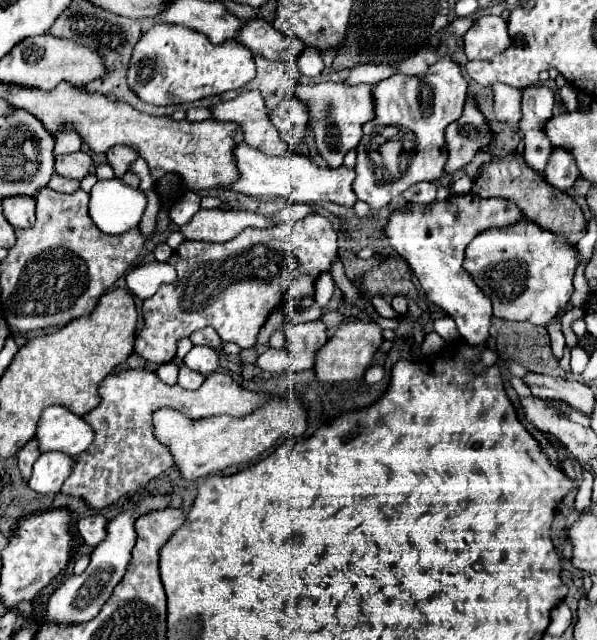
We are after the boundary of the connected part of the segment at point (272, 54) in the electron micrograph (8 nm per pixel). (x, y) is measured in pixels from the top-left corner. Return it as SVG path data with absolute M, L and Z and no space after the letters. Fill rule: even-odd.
M255 18L249 22L243 22L241 30L237 32L237 40L245 44L253 54L265 56L269 60L287 60L293 62L299 52L305 48L301 40L283 36L273 28L269 20Z

